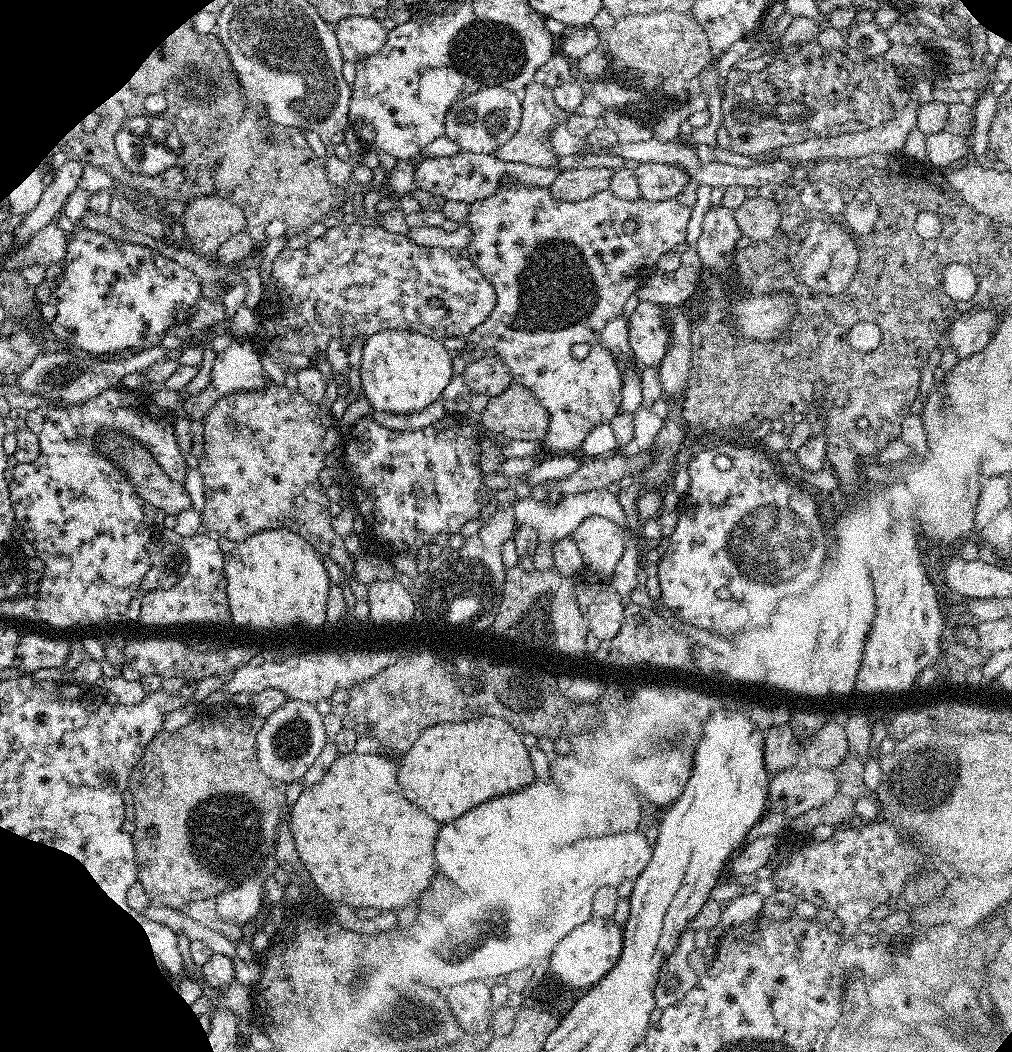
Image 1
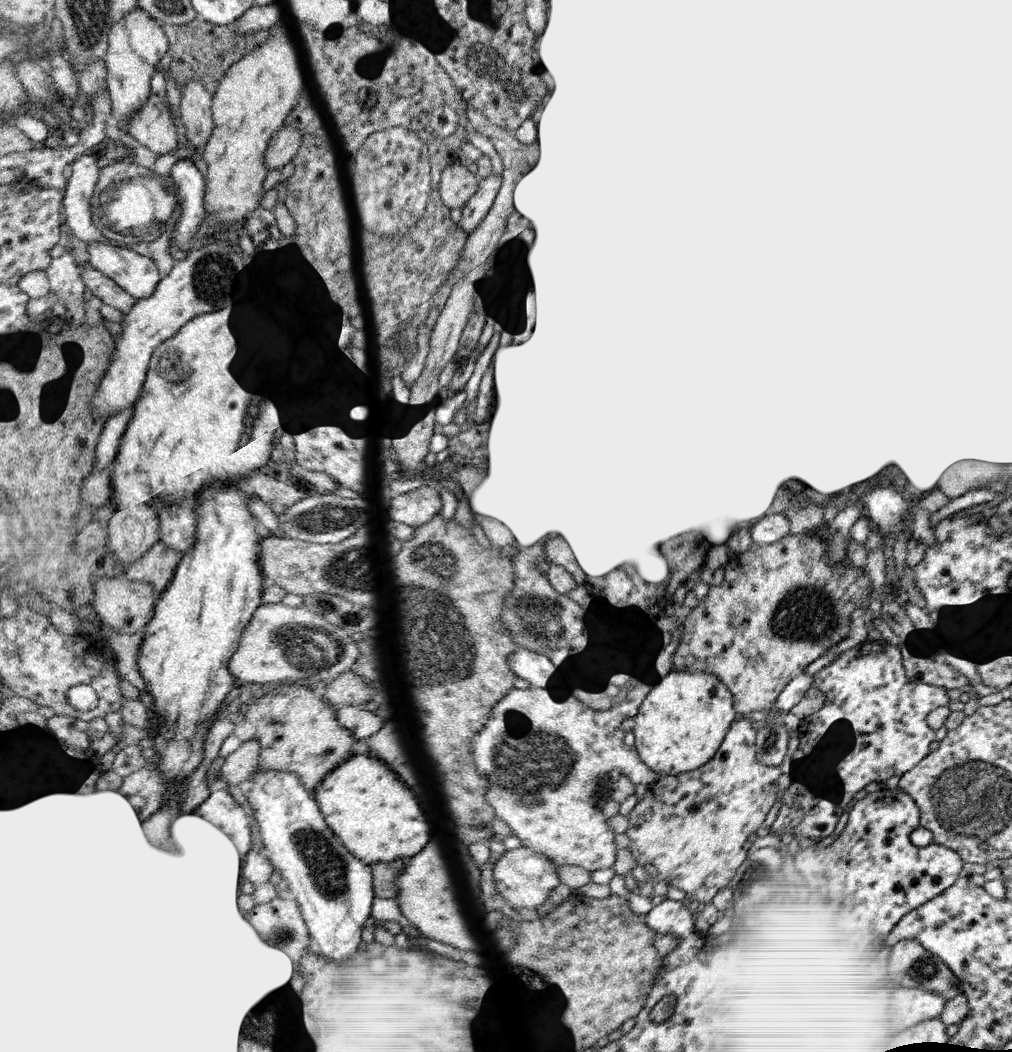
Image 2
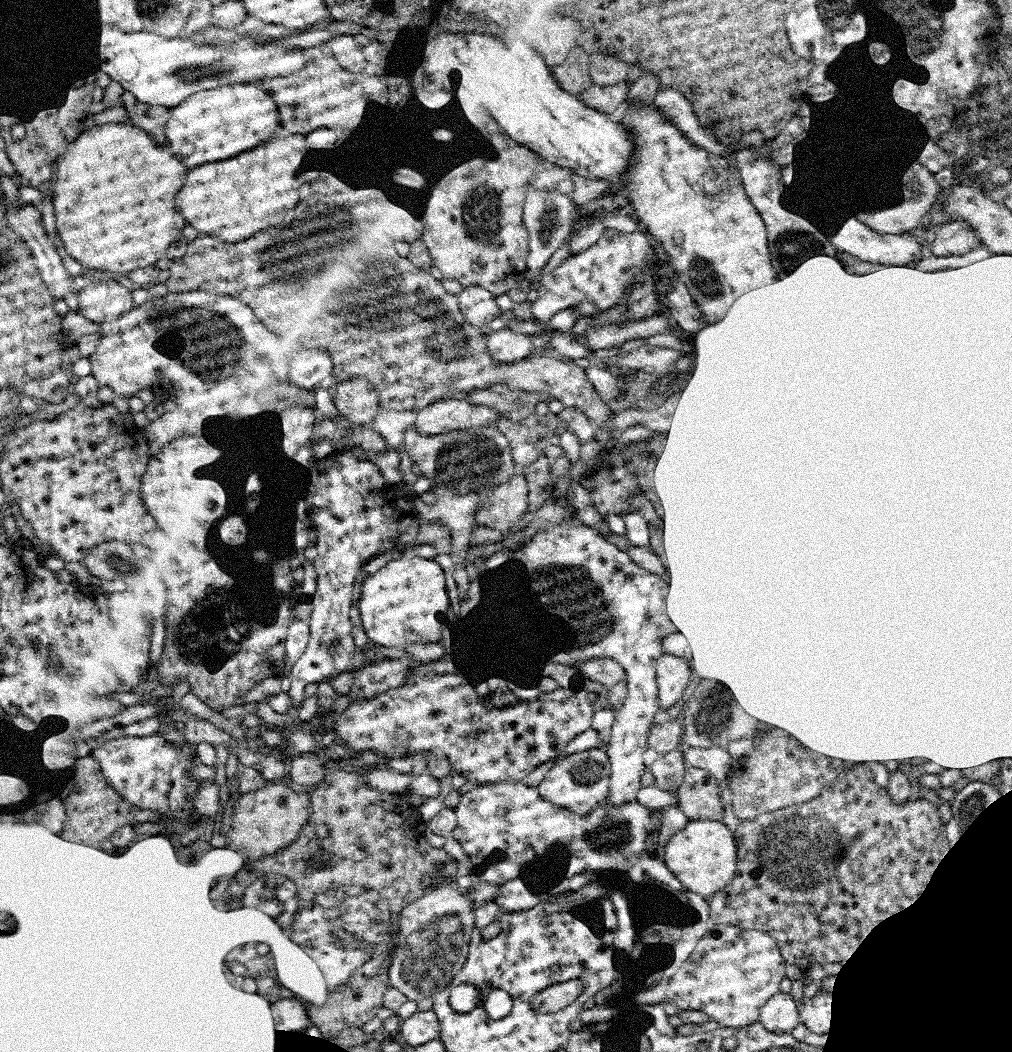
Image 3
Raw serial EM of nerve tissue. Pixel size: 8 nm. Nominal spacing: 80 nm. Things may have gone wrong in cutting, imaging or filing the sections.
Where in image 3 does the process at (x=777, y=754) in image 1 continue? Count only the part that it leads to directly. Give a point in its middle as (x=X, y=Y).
(x=573, y=77)

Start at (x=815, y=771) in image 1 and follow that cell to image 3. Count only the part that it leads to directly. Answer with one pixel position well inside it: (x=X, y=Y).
(x=552, y=42)

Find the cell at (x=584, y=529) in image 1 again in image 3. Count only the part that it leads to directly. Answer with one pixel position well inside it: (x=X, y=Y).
(x=505, y=347)

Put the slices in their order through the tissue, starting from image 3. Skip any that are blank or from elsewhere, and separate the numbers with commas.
3, 2, 1

